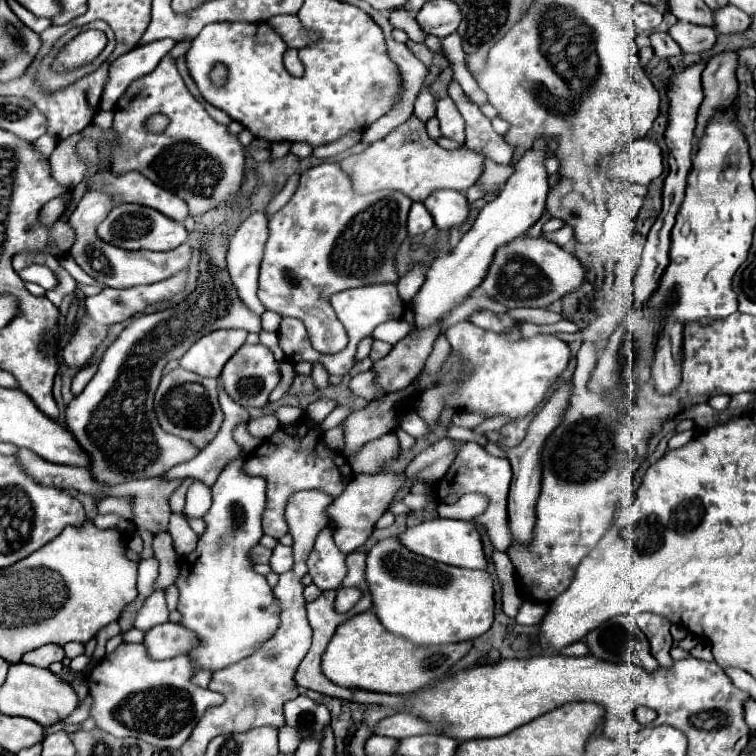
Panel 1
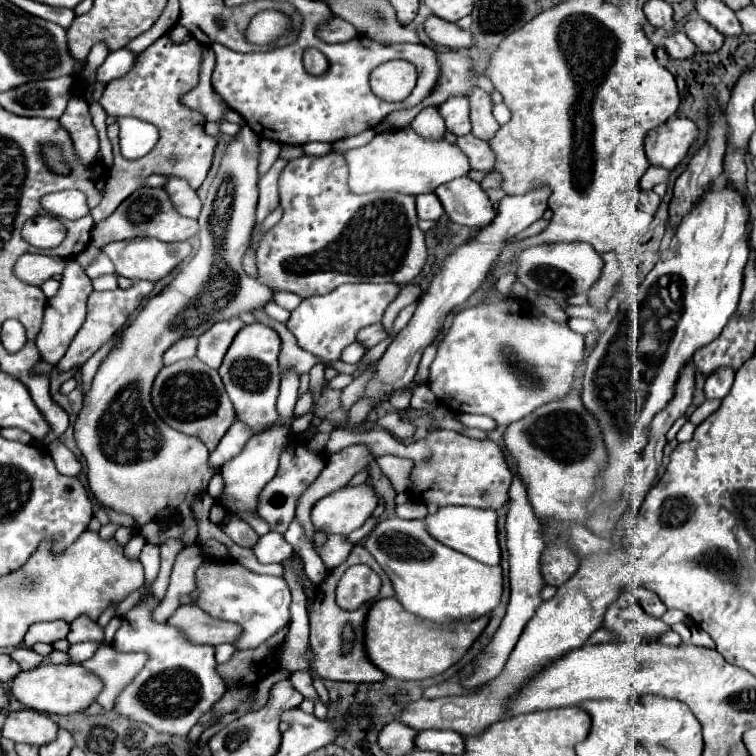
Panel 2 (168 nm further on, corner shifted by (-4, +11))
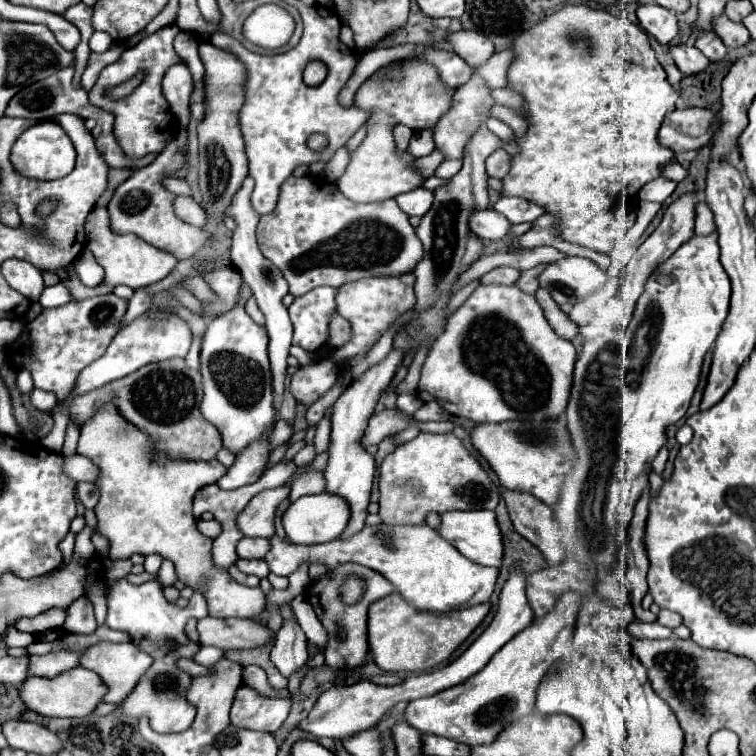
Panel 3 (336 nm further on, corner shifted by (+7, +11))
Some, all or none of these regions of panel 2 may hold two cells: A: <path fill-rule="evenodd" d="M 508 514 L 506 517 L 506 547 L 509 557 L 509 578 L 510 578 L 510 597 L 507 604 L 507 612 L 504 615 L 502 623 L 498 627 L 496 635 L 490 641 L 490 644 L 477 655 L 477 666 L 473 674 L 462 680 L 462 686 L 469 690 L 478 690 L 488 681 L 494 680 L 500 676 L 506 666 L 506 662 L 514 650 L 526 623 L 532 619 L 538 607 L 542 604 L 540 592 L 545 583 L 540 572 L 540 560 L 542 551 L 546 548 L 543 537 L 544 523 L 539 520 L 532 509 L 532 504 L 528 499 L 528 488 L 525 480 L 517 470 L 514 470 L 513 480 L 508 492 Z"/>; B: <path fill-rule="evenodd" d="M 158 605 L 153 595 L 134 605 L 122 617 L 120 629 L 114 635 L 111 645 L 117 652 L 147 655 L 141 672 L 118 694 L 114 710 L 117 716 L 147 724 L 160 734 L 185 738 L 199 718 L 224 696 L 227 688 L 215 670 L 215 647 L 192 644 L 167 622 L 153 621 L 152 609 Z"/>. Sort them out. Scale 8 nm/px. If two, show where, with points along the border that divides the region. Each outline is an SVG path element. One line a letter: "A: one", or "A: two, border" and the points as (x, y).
A: one
B: one

